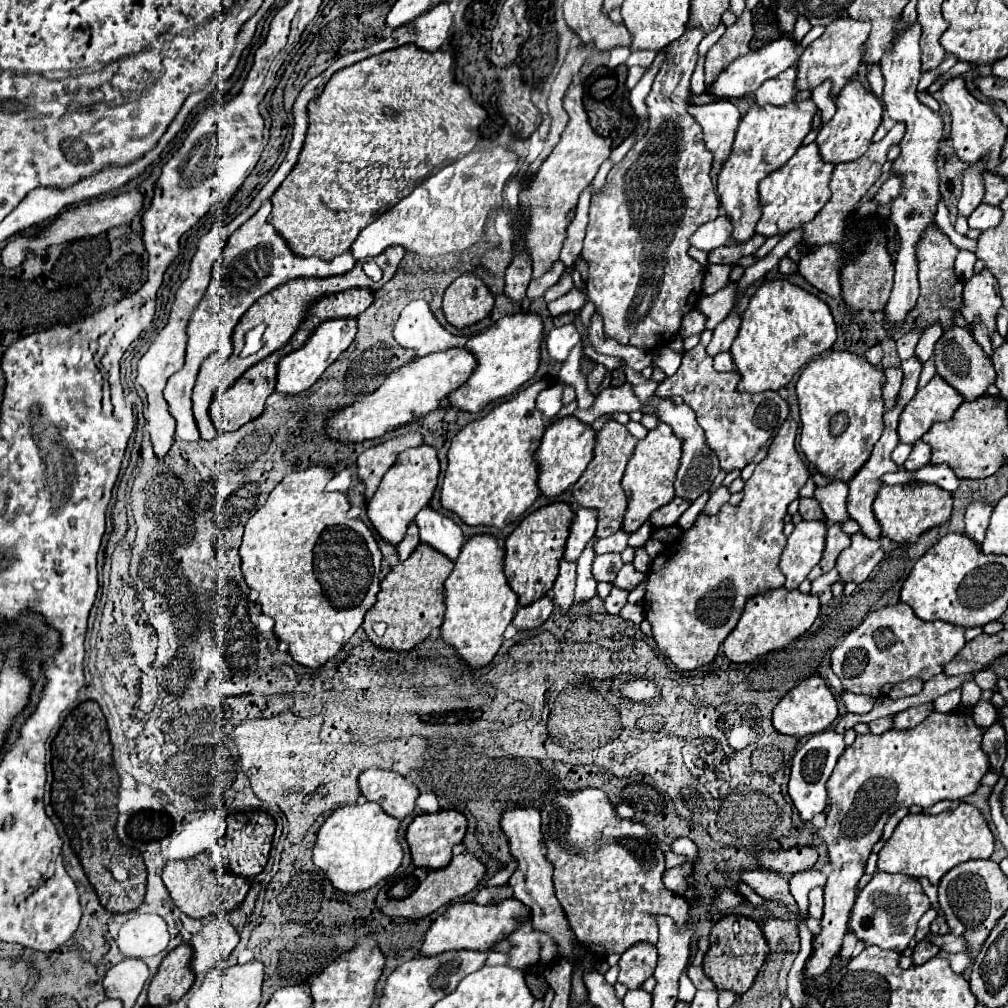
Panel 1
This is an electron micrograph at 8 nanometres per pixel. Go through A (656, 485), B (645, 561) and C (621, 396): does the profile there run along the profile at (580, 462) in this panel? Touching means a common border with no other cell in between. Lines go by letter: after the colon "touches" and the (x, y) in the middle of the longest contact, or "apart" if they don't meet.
A: apart
B: apart
C: touches (581, 420)

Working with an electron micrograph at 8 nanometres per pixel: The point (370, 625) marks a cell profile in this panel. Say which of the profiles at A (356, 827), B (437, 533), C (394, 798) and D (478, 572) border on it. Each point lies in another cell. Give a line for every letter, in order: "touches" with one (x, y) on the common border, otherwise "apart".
A: apart
B: touches (437, 551)
C: apart
D: touches (443, 596)

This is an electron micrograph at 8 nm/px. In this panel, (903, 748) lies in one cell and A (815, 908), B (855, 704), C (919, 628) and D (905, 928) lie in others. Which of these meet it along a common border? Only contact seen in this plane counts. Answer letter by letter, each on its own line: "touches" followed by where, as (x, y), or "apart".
A: touches (823, 903)
B: apart
C: apart
D: touches (851, 910)

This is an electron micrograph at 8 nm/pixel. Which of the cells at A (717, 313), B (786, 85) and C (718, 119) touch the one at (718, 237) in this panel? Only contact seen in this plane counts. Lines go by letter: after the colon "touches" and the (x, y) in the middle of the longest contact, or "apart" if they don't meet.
A: apart
B: apart
C: apart

